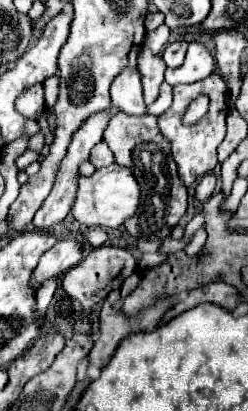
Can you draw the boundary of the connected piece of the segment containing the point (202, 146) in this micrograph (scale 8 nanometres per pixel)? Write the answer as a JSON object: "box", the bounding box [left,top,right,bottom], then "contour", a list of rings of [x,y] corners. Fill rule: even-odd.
{"box":[159,72,229,186],"contour":[[[215,72],[209,74],[205,80],[199,80],[195,84],[179,84],[173,88],[173,104],[165,114],[159,116],[159,130],[171,142],[171,154],[179,166],[179,178],[185,186],[203,178],[205,174],[209,174],[217,166],[217,146],[225,138],[227,112],[229,112],[229,106],[225,102],[225,80]],[[203,92],[209,92],[209,98],[211,98],[207,116],[201,122],[197,122],[195,126],[183,126],[181,118],[183,118],[189,102]]]}

